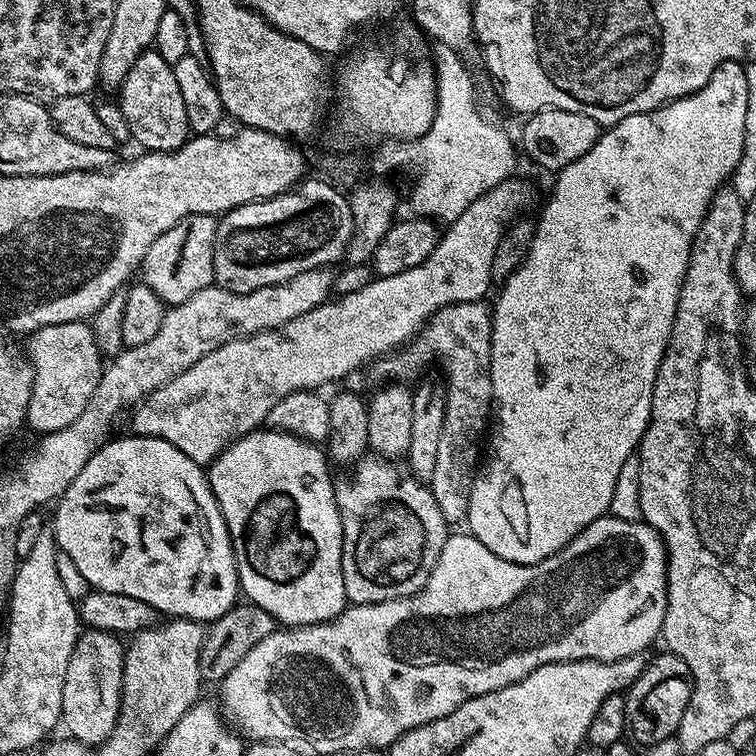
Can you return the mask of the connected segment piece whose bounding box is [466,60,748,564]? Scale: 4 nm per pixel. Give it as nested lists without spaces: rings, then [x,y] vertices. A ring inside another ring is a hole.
[[[731,60],[710,74],[710,82],[706,82],[702,90],[687,96],[686,104],[684,100],[671,100],[661,108],[622,118],[617,124],[601,131],[598,142],[594,142],[589,152],[570,162],[570,166],[561,168],[555,177],[557,180],[552,188],[552,197],[545,202],[540,220],[535,221],[536,233],[530,242],[530,250],[518,270],[503,281],[501,288],[504,289],[492,308],[492,399],[498,405],[494,420],[500,425],[492,440],[492,457],[485,464],[483,461],[472,482],[466,528],[478,538],[478,542],[482,542],[482,546],[486,546],[486,550],[494,550],[498,558],[515,564],[542,562],[561,552],[577,532],[586,530],[590,522],[608,512],[618,474],[622,466],[633,459],[634,450],[639,449],[640,440],[647,432],[652,417],[654,382],[672,336],[680,287],[690,262],[692,239],[702,226],[702,218],[708,213],[714,194],[729,183],[732,171],[742,156],[744,134],[741,129],[746,122],[747,73],[747,67],[741,61]],[[687,104],[688,116],[698,127],[721,128],[724,132],[684,132],[684,106]]]

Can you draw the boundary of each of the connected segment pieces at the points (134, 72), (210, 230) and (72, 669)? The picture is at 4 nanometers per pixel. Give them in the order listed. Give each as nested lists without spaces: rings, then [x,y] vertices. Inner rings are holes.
[[[154,50],[140,55],[130,66],[126,78],[118,86],[118,103],[126,118],[129,137],[141,144],[141,149],[150,152],[177,152],[190,139],[190,129],[186,118],[186,102],[178,91],[172,65]]]
[[[192,218],[179,220],[166,234],[162,234],[150,245],[138,269],[145,284],[165,305],[186,302],[198,290],[213,287],[212,247],[214,228],[207,219]]]
[[[88,628],[81,631],[76,639],[74,650],[70,654],[68,663],[68,680],[70,688],[76,691],[72,696],[71,691],[64,691],[62,694],[62,728],[65,728],[71,739],[79,740],[82,744],[97,746],[104,742],[104,739],[112,733],[116,725],[116,715],[120,712],[120,687],[124,677],[124,650],[125,645],[120,644],[121,637],[111,632],[104,632],[101,636],[96,634],[96,628]]]

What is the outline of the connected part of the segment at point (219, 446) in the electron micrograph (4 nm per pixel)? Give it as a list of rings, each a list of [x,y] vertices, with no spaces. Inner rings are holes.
[[[509,178],[471,202],[458,218],[443,229],[434,250],[414,270],[402,274],[372,278],[357,293],[337,295],[319,304],[314,310],[286,322],[281,328],[259,332],[243,340],[231,340],[218,350],[210,350],[206,358],[194,362],[182,374],[170,378],[161,388],[154,390],[135,405],[131,431],[138,436],[157,436],[170,446],[178,446],[186,458],[198,465],[207,466],[247,432],[255,432],[265,423],[277,402],[286,394],[305,390],[323,389],[323,384],[340,380],[364,363],[375,361],[401,346],[407,345],[416,333],[428,323],[429,318],[446,306],[458,302],[474,302],[487,297],[488,287],[494,284],[490,262],[502,234],[532,200],[532,192],[524,180]]]

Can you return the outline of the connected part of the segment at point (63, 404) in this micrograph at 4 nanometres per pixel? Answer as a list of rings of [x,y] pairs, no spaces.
[[[75,320],[54,326],[42,326],[27,337],[26,359],[32,365],[32,393],[28,402],[26,424],[27,427],[32,427],[36,434],[57,432],[70,426],[74,418],[78,418],[78,414],[82,414],[82,410],[86,408],[86,402],[90,400],[90,394],[94,394],[102,371],[100,348],[96,345],[95,335],[97,336],[97,333],[87,323]]]

